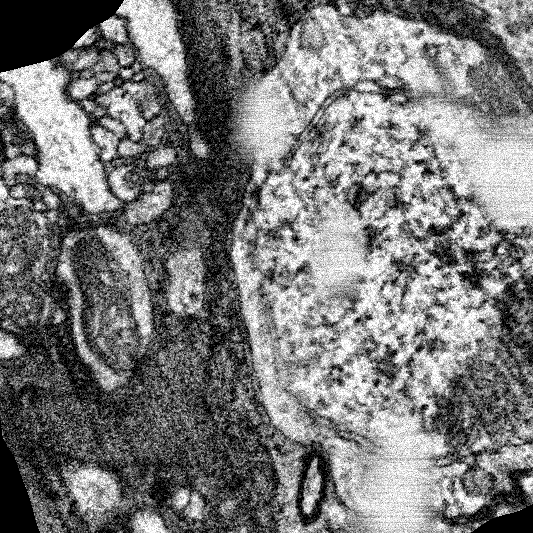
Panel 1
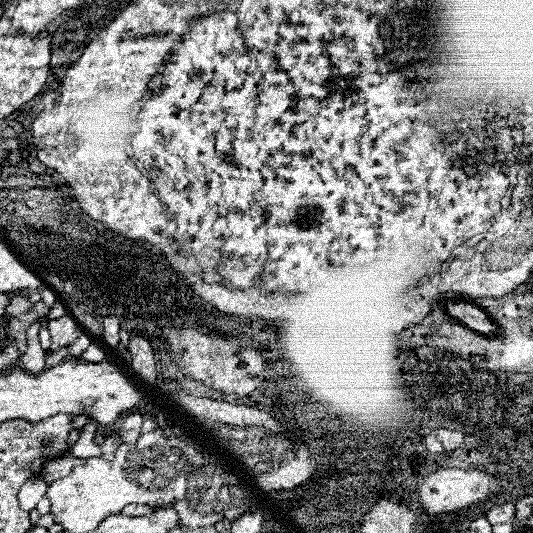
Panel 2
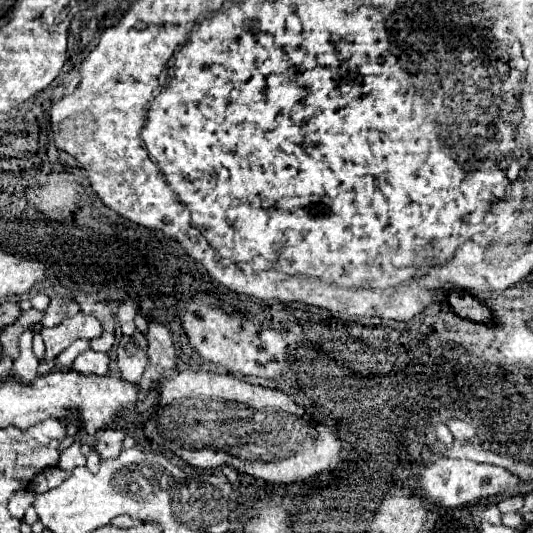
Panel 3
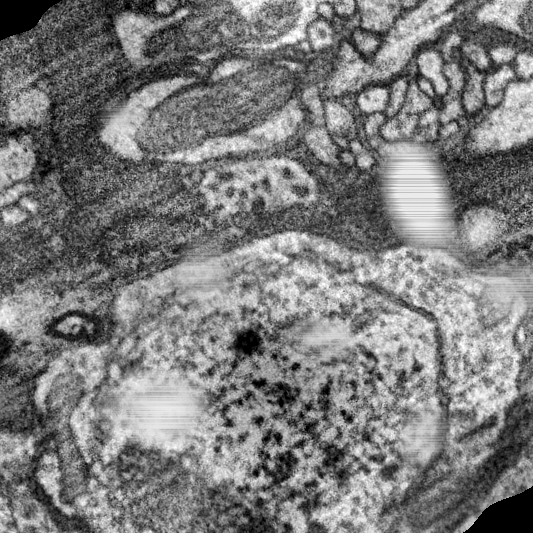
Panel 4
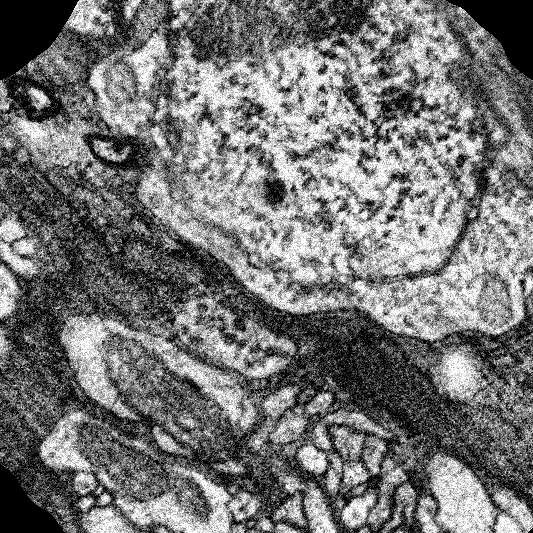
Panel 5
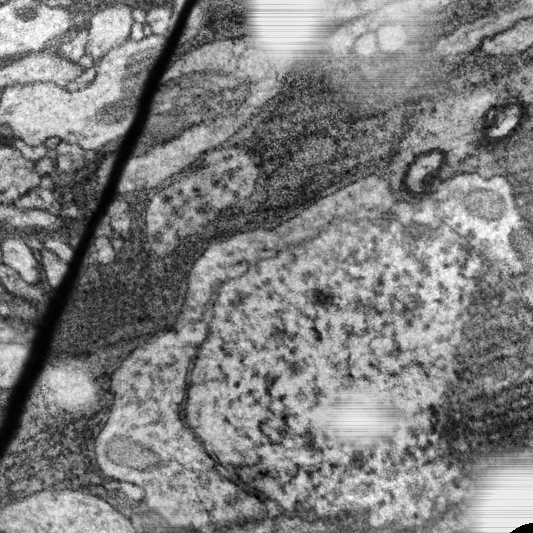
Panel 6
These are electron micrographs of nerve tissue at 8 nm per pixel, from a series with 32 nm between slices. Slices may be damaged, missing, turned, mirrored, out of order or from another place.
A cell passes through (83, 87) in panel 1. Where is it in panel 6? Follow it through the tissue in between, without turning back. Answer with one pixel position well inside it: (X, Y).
(15, 252)

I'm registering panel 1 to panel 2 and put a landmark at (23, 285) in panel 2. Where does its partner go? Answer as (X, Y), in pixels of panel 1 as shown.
(140, 47)

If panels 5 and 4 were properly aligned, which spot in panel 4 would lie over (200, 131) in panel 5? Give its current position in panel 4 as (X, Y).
(158, 373)

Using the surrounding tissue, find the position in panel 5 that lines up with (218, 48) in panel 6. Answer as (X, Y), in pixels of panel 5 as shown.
(87, 384)

